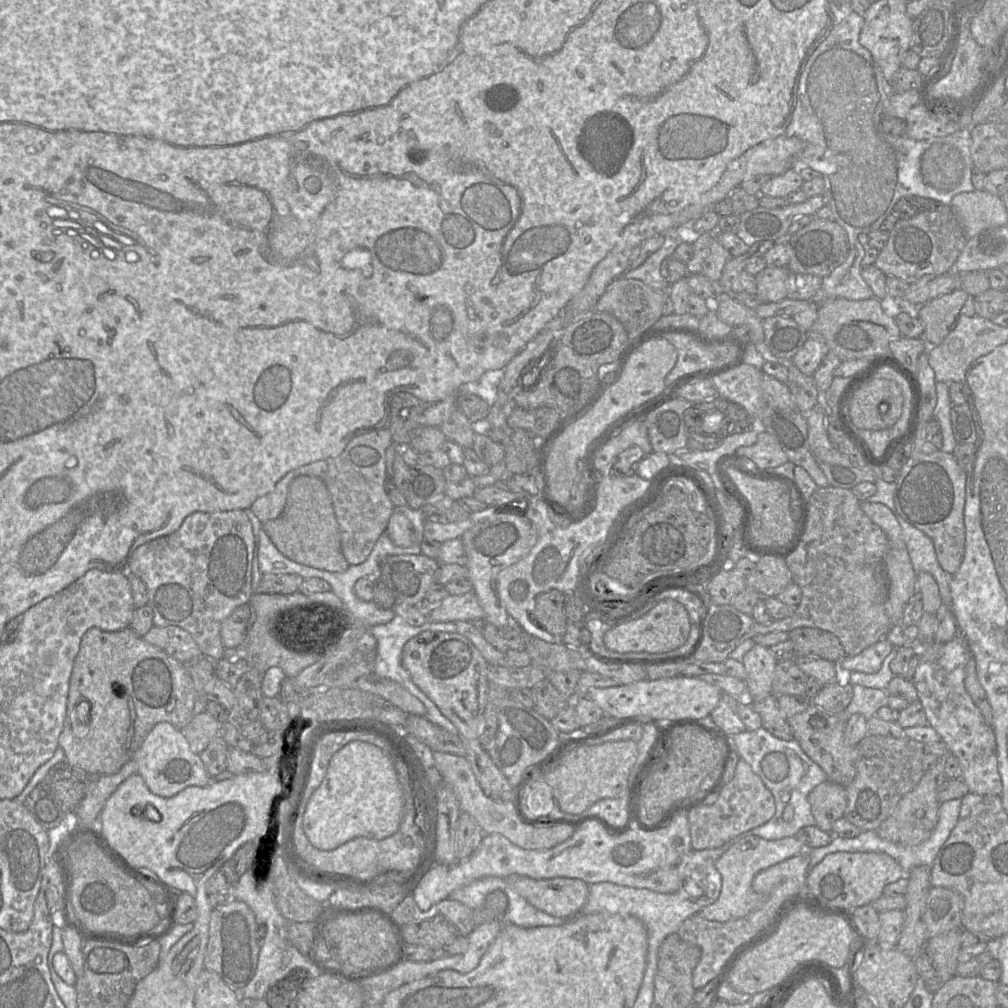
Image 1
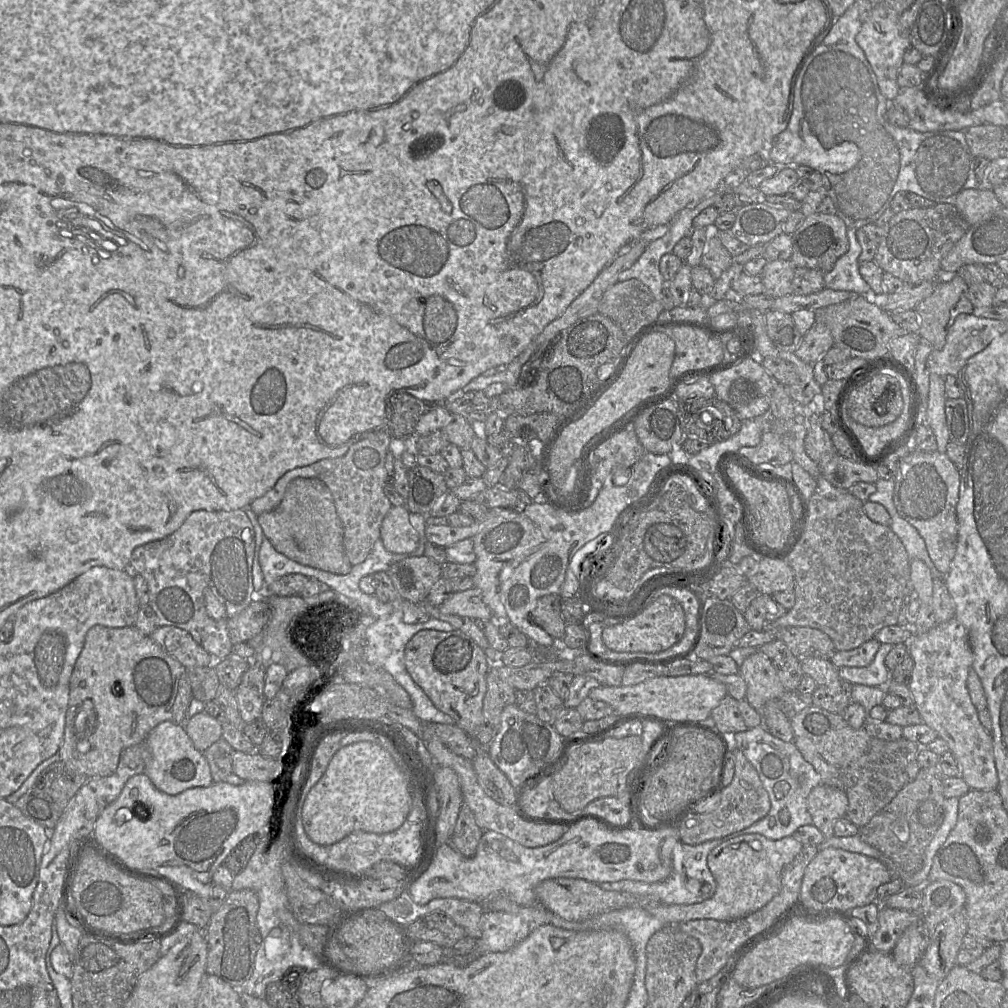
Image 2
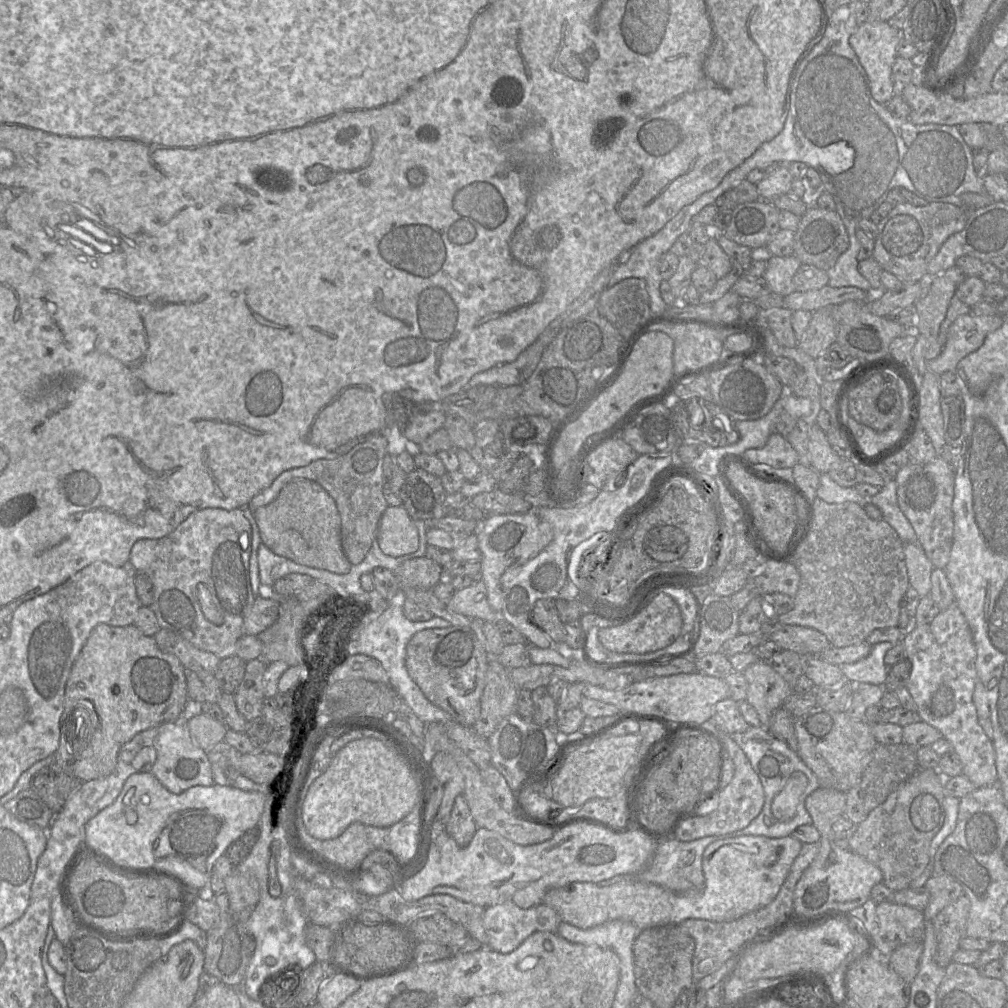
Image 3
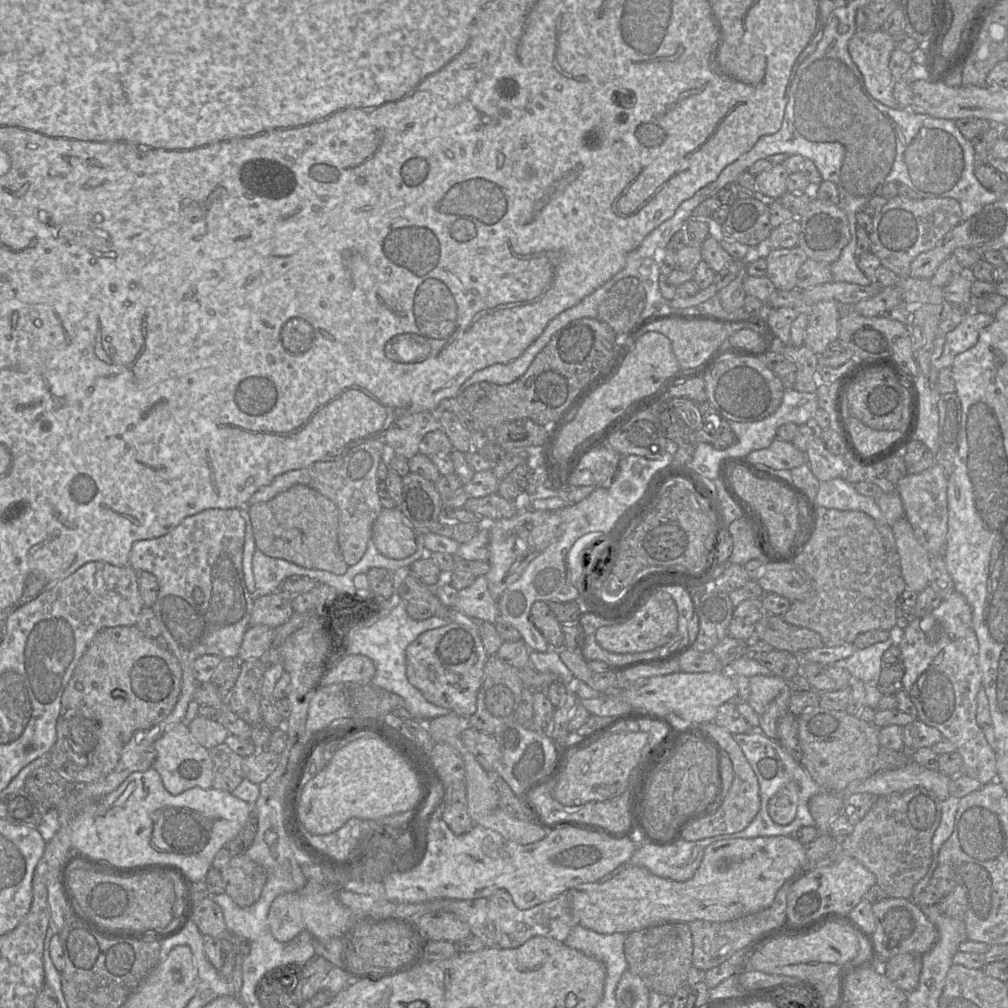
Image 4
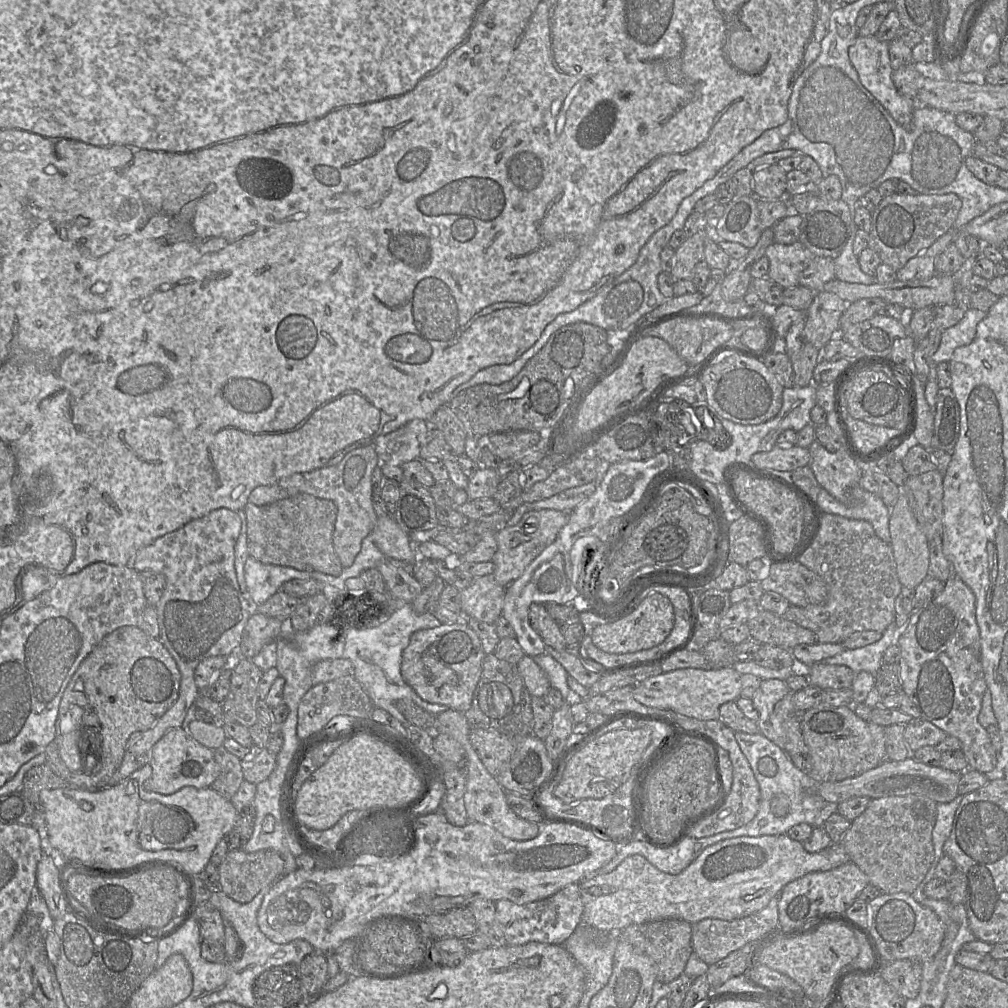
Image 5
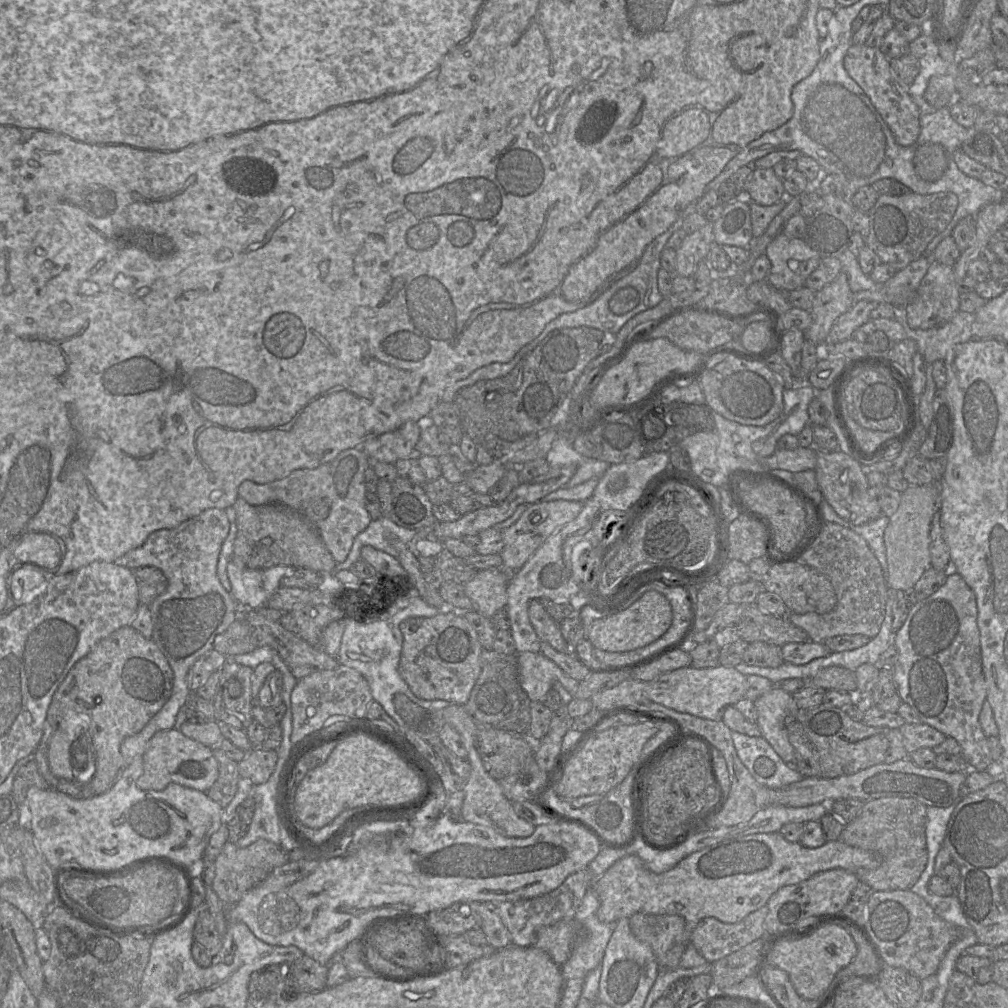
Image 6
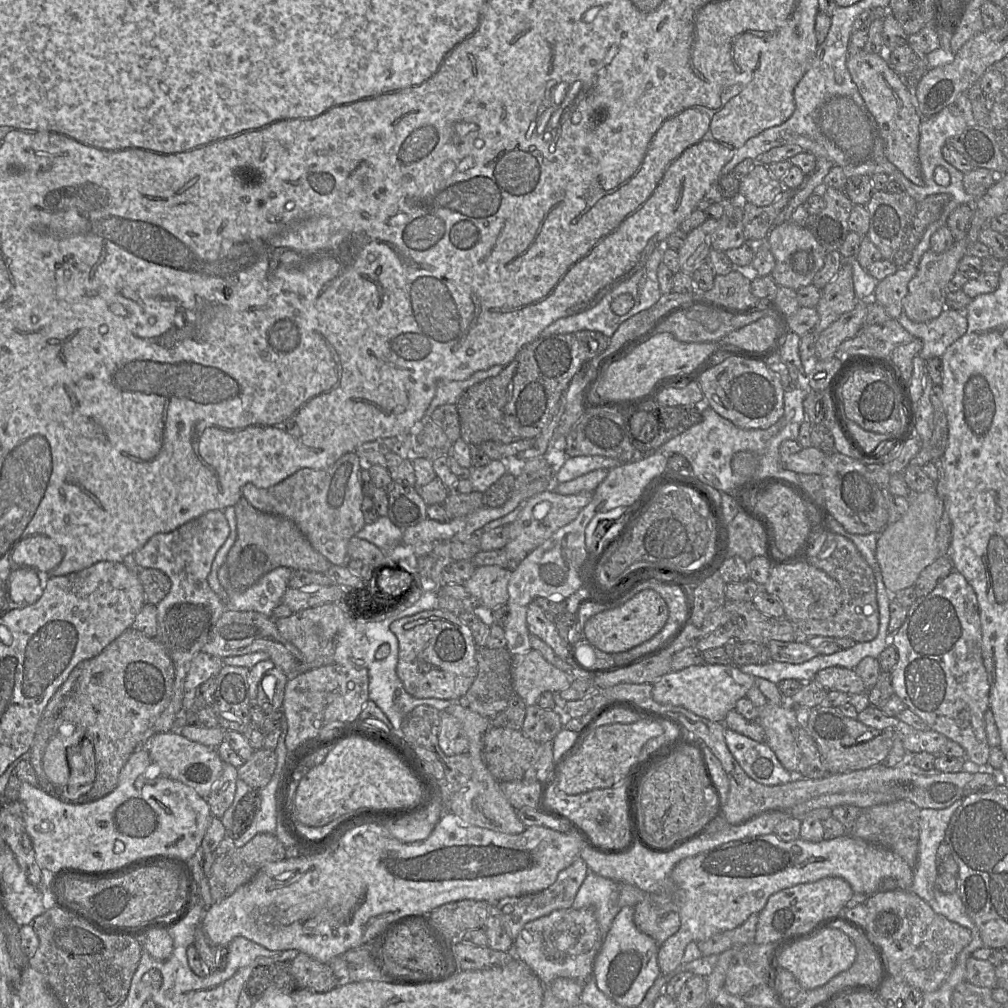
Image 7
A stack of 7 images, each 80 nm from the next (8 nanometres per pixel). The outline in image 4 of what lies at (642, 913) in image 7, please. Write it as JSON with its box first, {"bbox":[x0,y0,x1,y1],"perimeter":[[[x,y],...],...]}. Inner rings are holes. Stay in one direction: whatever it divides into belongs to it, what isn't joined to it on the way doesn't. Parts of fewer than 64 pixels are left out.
{"bbox":[624,922,693,999],"perimeter":[[[673,922],[651,926],[642,930],[626,934],[624,952],[628,962],[628,969],[639,976],[651,990],[671,999],[677,990],[687,983],[688,973],[692,965],[693,938],[689,923]]]}

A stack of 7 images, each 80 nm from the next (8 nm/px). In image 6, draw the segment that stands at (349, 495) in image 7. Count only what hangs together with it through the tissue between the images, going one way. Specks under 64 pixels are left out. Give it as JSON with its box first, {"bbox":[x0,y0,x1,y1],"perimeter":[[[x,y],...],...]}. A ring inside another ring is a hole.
{"bbox":[238,448,372,563],"perimeter":[[[362,448],[342,451],[333,461],[314,469],[297,469],[287,477],[268,484],[244,481],[238,489],[239,497],[250,505],[281,504],[303,514],[314,524],[326,548],[336,563],[347,559],[355,537],[372,521],[366,506],[365,470],[371,460]]]}

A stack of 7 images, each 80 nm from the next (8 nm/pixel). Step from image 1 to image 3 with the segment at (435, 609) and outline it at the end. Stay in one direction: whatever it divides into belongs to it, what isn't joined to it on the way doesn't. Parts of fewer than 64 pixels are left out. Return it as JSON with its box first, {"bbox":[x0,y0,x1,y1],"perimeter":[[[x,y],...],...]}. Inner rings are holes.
{"bbox":[447,580,497,622],"perimeter":[[[482,580],[476,581],[469,587],[455,591],[447,608],[470,619],[484,622],[497,622],[496,613],[488,603],[487,590]]]}

